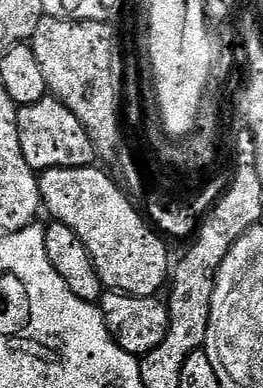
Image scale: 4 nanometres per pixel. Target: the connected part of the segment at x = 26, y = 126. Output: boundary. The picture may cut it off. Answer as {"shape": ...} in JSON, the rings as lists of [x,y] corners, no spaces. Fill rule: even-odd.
{"shape":[[[58,99],[40,100],[37,104],[32,104],[32,112],[24,110],[24,116],[17,112],[16,125],[22,154],[36,174],[45,172],[47,168],[86,168],[97,159],[90,134]]]}

